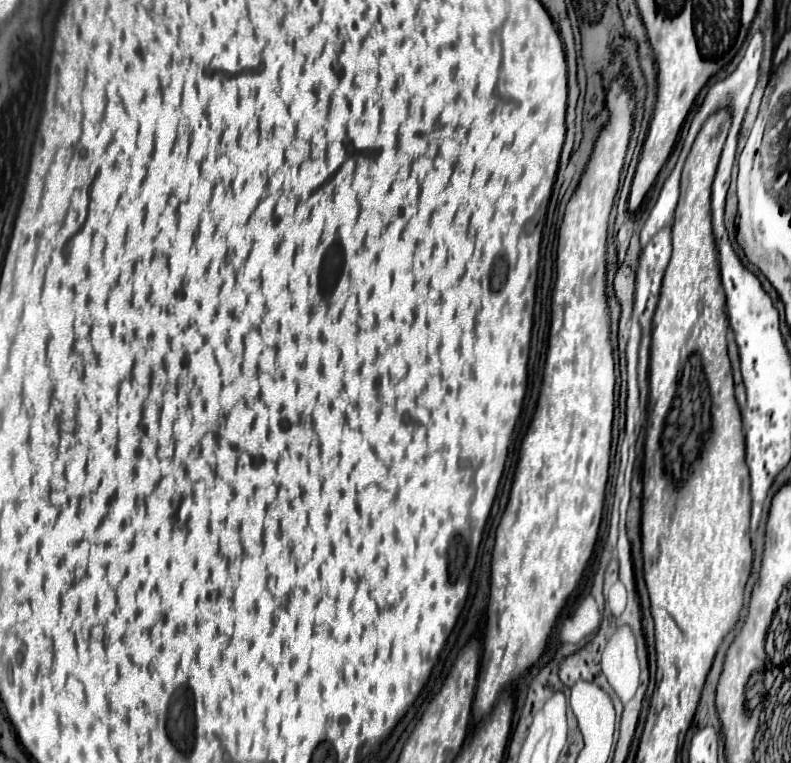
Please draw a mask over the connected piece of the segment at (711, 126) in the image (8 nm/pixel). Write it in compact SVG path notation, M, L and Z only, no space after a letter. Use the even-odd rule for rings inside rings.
M729 109L713 113L701 127L683 167L681 193L711 193L719 155L729 133Z

